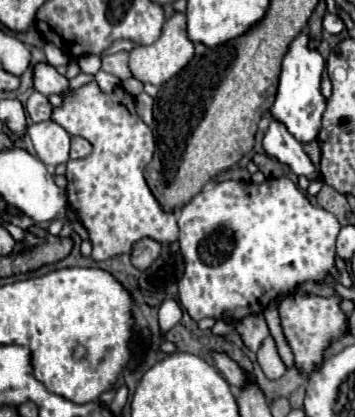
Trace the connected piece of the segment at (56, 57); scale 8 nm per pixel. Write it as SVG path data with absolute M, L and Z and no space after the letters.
M46 42L43 51L48 63L52 64L54 67L67 65L69 62L69 56L64 54L64 52L51 43Z

